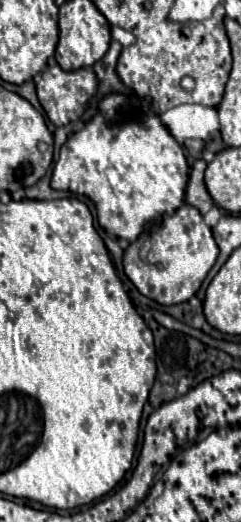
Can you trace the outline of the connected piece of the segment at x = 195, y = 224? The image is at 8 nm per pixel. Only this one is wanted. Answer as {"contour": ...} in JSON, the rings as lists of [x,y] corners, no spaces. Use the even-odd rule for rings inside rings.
{"contour":[[[183,203],[155,233],[143,233],[125,249],[123,267],[125,275],[145,297],[161,305],[177,305],[197,293],[217,255],[219,247],[211,235],[211,227],[195,207]]]}

